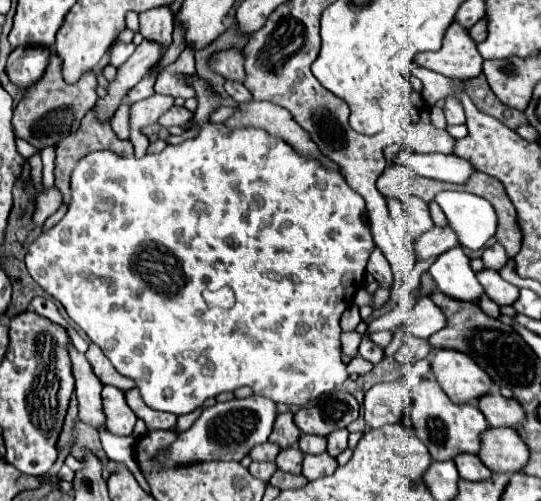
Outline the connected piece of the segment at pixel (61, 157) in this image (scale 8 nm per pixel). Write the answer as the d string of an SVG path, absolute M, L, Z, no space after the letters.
M94 108L82 118L78 132L62 138L56 144L56 168L54 186L62 192L62 202L70 202L70 172L78 158L92 150L114 150L120 156L134 156L134 146L130 140L118 140L110 128L110 120L96 120Z

